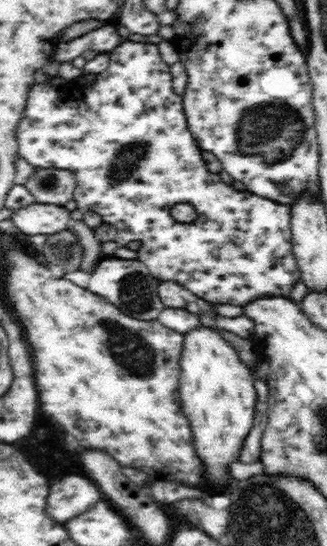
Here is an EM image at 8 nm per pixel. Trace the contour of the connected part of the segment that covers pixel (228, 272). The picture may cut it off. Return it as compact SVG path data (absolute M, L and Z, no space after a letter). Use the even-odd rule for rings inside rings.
M124 42L118 48L110 52L110 66L106 72L98 74L92 88L76 84L75 80L65 80L64 85L56 88L49 80L44 83L34 83L29 90L28 101L26 101L24 117L18 121L18 156L34 168L55 168L69 170L76 177L76 188L73 199L77 208L81 211L91 210L101 216L104 223L112 224L118 228L116 242L126 247L129 242L138 240L141 247L137 250L138 260L146 264L148 271L159 281L173 280L184 285L192 294L198 295L210 304L233 304L237 307L246 306L246 302L259 298L262 295L285 295L290 298L290 292L298 280L301 280L301 273L298 269L296 257L293 253L292 233L290 226L290 207L286 204L274 202L269 198L262 198L256 194L240 190L234 190L232 185L224 183L218 173L212 173L207 163L202 159L202 148L198 146L197 140L193 138L185 119L184 106L181 95L173 91L172 75L168 64L163 62L156 44L140 44L140 42ZM86 90L92 90L92 102L84 102ZM175 204L191 204L197 211L197 219L191 223L180 223L176 221L170 210Z

